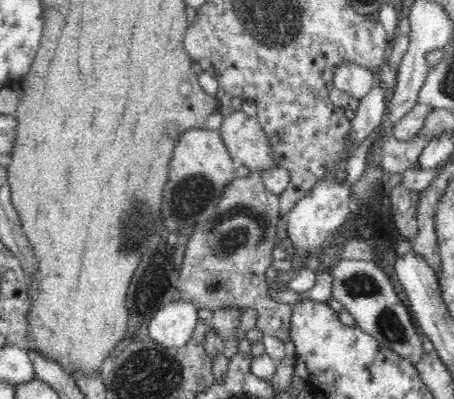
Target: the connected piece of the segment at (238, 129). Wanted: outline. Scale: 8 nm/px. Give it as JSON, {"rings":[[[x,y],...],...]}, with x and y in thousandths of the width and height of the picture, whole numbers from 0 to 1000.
{"rings":[[[535,276],[493,293],[485,318],[487,346],[522,419],[540,414],[555,429],[584,429],[608,419],[597,356],[566,296],[544,291]]]}

